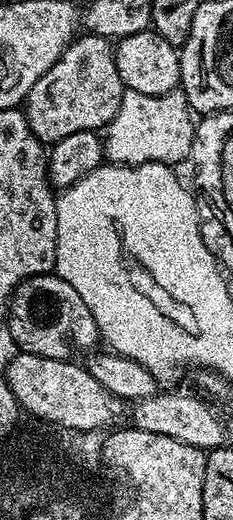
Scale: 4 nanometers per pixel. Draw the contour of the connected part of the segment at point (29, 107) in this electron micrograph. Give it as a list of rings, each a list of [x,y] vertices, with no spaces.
[[[80,34],[58,62],[34,82],[22,111],[41,144],[51,146],[69,134],[107,129],[114,114],[118,114],[118,106],[122,106],[125,91],[122,78],[118,78],[113,41],[106,36]]]

